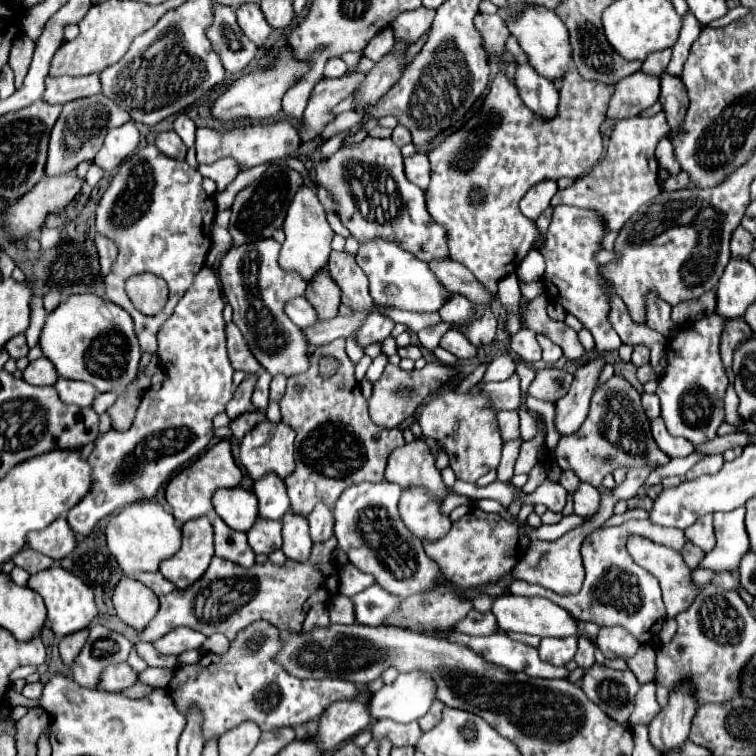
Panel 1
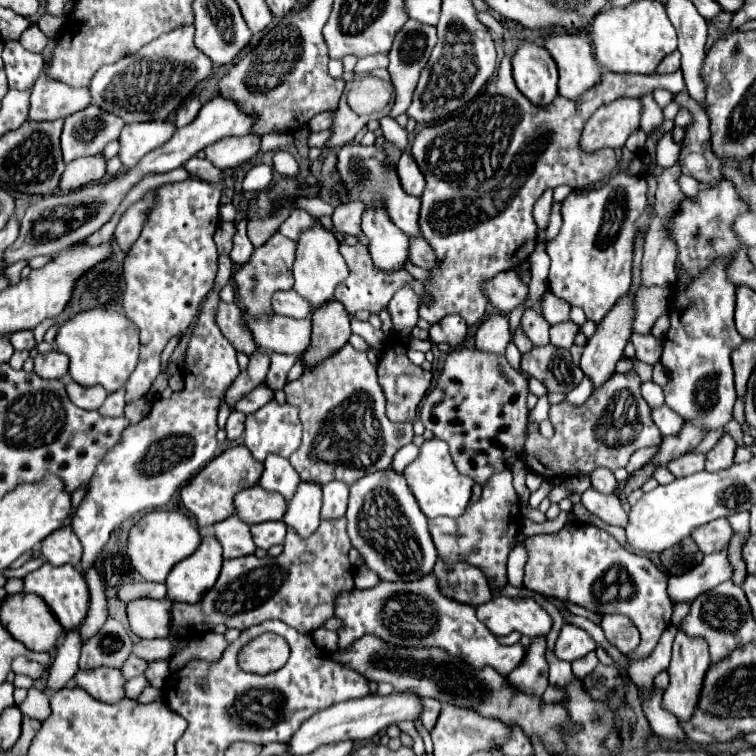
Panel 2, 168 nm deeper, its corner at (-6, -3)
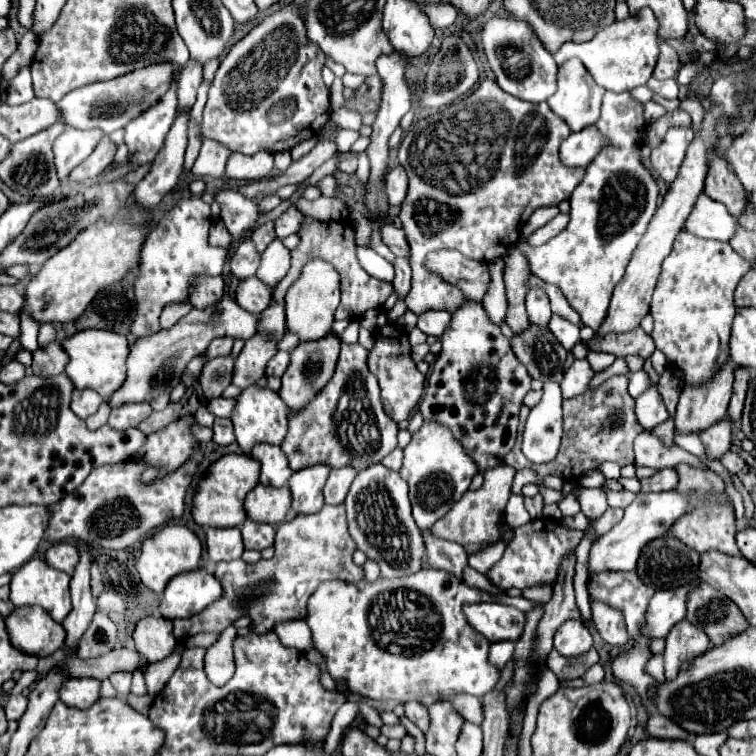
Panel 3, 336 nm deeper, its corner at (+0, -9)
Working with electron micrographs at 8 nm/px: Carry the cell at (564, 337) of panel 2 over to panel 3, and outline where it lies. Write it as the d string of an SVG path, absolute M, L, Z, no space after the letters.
M552 316L548 328L550 328L550 332L558 338L558 342L560 342L568 352L572 350L572 346L576 344L576 340L580 338L580 336L578 336L580 328L574 326L574 324L570 324L570 322L564 320L564 318L558 318L558 316Z

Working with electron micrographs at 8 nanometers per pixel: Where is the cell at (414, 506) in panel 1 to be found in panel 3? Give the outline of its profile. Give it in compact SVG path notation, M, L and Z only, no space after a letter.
M424 422L422 428L412 436L412 442L404 448L404 464L400 468L400 476L410 486L412 516L418 528L428 530L438 518L450 512L450 506L462 498L475 475L476 464L452 438L450 430L438 426L436 422Z

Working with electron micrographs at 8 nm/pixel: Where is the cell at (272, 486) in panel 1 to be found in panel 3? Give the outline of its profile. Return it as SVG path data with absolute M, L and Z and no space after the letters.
M260 444L260 446L254 446L250 456L262 464L260 484L276 486L276 488L282 488L288 484L292 470L290 470L290 466L286 462L286 454L282 454L280 446Z

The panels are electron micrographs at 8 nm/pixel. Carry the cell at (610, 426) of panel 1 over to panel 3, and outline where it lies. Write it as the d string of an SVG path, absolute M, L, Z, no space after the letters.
M612 376L600 388L574 396L570 400L564 400L562 410L564 410L564 414L562 414L564 416L564 436L562 436L562 446L558 450L558 456L546 464L534 464L522 454L524 422L529 414L529 408L522 405L522 412L519 413L517 433L519 435L514 450L506 456L506 464L512 466L514 470L530 468L538 474L540 480L554 474L566 482L576 482L580 478L580 474L596 468L598 464L602 464L606 460L616 462L618 466L626 466L626 464L634 462L632 442L644 428L638 426L638 420L634 418L634 398L628 394L628 376Z

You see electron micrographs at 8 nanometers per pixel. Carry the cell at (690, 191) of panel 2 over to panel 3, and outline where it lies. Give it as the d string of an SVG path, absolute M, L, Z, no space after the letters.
M706 194L698 196L698 202L694 204L694 210L690 212L690 218L686 220L684 226L684 230L694 236L712 238L720 242L728 242L734 236L736 228L738 222L726 210L726 206L708 198Z

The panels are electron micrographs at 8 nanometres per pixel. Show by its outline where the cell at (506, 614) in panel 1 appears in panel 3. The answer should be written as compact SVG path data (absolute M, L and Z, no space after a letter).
M482 602L464 606L464 614L474 630L486 636L490 642L512 640L516 642L522 636L526 614L514 606L498 602Z

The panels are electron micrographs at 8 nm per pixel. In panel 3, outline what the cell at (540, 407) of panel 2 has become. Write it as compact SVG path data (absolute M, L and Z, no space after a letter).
M556 382L544 384L542 400L530 410L524 427L523 454L535 464L553 460L562 438L562 392Z

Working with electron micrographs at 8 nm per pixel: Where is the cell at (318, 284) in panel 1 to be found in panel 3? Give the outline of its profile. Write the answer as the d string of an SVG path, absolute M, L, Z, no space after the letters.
M330 332L326 338L320 338L314 342L300 342L290 352L290 366L286 368L286 374L282 376L282 388L278 392L280 398L288 404L288 408L294 408L294 410L304 408L332 378L334 366L338 362L338 346L340 346L338 334Z

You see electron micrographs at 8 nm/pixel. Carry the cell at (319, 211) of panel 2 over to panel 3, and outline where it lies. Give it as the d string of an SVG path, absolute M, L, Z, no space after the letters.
M234 188L216 190L214 200L220 204L220 210L222 210L220 218L224 220L226 228L230 230L234 240L244 236L254 226L256 216L258 216L258 206L254 200L244 198Z

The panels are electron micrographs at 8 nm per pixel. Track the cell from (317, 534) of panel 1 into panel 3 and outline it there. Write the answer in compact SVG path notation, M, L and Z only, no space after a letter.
M350 468L332 470L324 486L324 504L334 504L334 506L342 504L354 478L356 478L356 472Z

